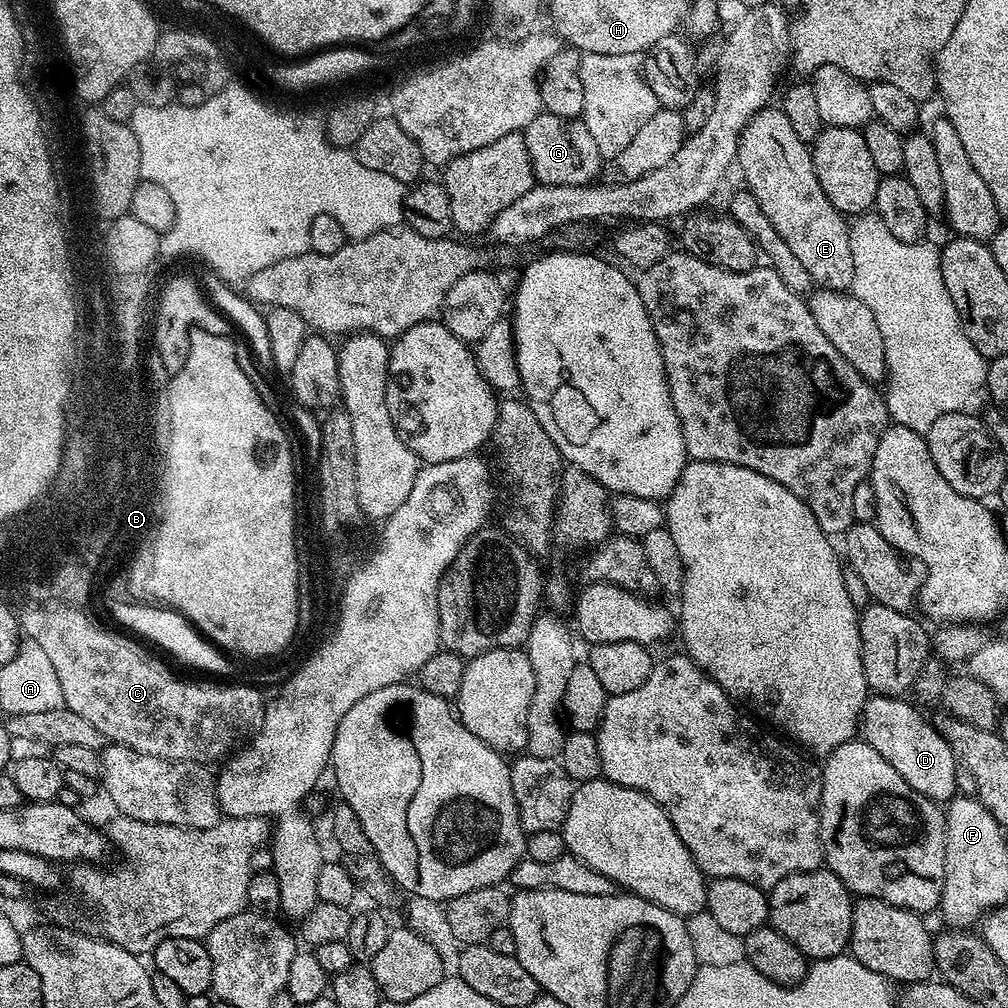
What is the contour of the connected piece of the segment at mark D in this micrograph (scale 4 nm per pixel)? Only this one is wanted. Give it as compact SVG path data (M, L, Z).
M869 695L862 713L862 738L872 744L874 750L878 750L878 754L882 754L882 758L886 758L886 762L890 762L890 766L918 790L918 794L928 800L947 802L957 795L954 782L956 756L935 723L906 701L894 696Z

